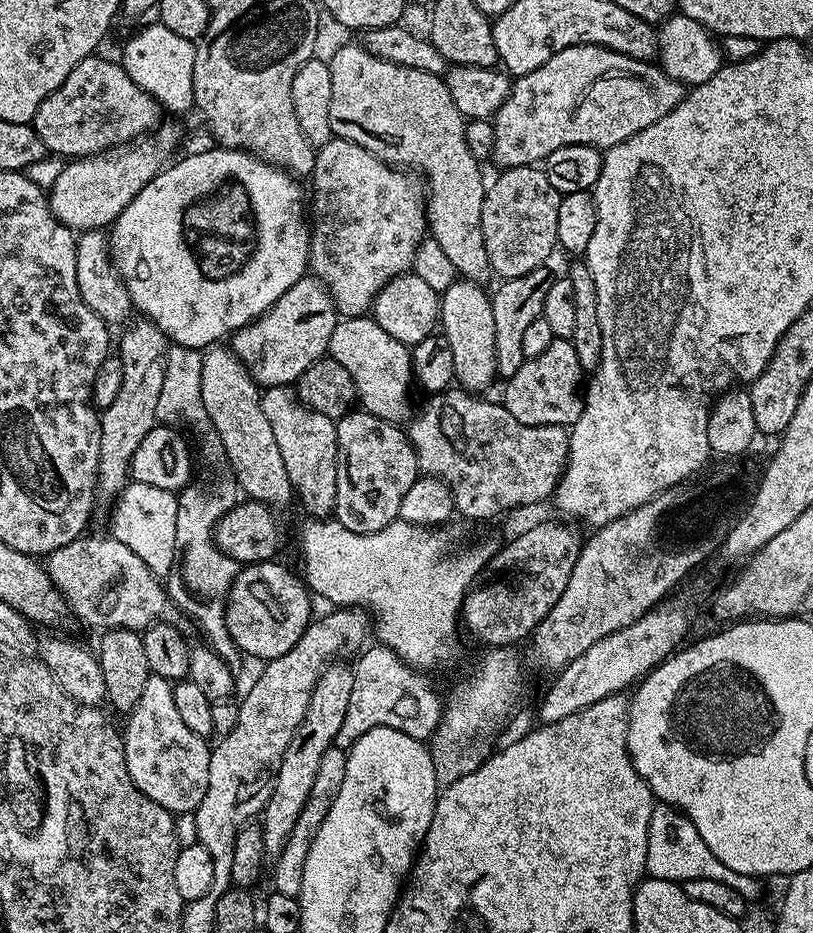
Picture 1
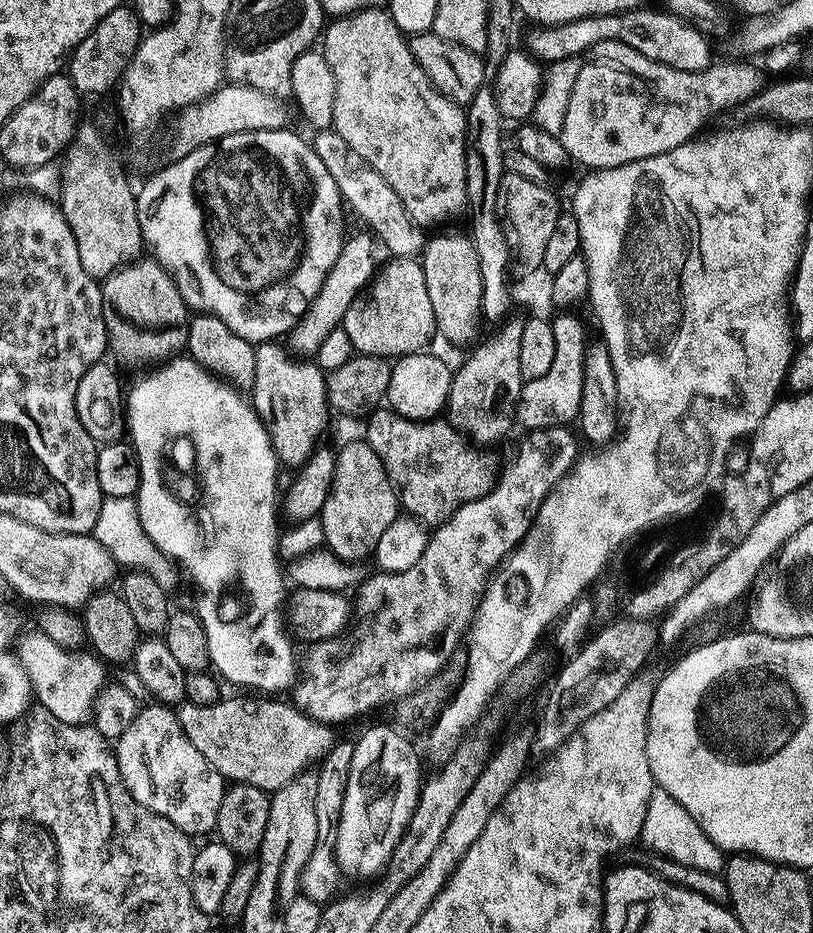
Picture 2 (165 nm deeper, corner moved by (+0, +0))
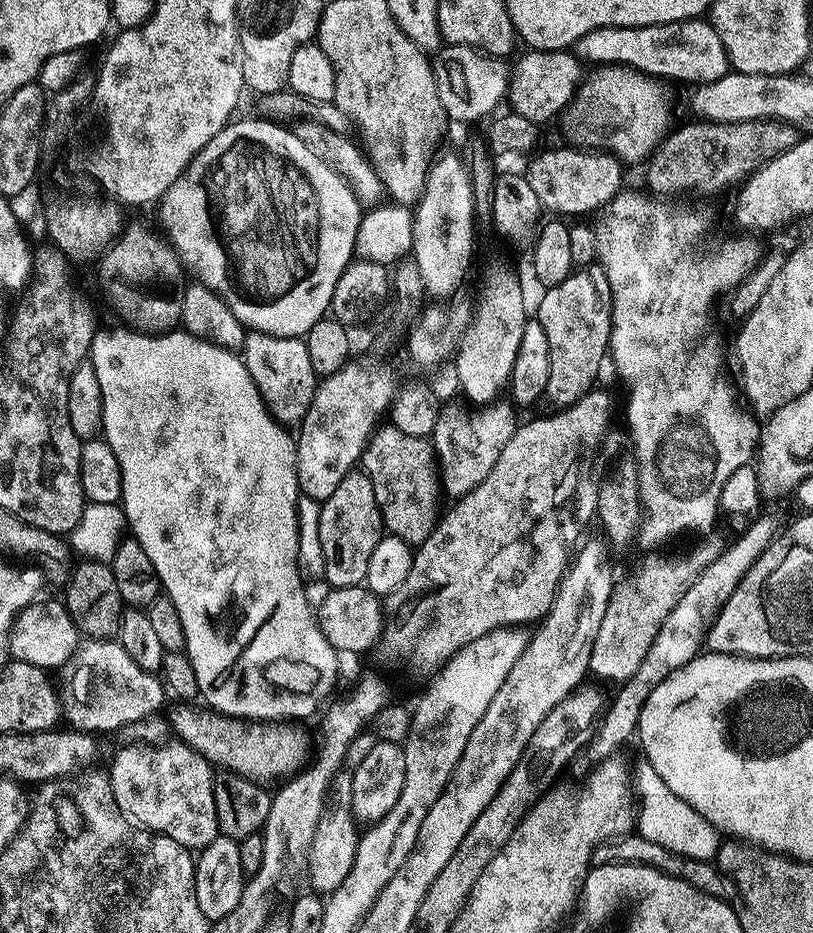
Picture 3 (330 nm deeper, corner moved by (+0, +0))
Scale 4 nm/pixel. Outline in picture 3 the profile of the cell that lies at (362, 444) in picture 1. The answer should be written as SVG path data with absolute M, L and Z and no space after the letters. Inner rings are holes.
M360 470L349 472L342 482L338 482L338 490L334 490L334 494L330 494L319 508L316 536L320 539L320 552L324 555L325 578L332 588L363 585L366 566L370 566L370 554L374 554L374 546L378 546L382 535L380 511L368 476Z

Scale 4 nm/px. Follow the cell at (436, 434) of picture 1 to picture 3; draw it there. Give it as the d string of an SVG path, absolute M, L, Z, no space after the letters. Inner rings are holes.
M391 426L379 427L373 432L372 437L368 439L368 445L364 448L364 455L362 457L362 471L365 476L368 476L370 486L373 487L374 498L378 504L378 510L380 511L380 522L383 531L390 536L397 536L399 540L406 541L410 546L419 546L432 535L434 531L434 520L432 524L432 480L434 484L434 453L432 451L431 443L427 439L418 440L416 438L410 438L406 434L402 434L402 430Z

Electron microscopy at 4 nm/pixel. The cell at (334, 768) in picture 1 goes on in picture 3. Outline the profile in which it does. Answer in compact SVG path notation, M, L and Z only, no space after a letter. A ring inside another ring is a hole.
M365 730L346 750L344 767L340 769L336 779L332 781L328 793L324 813L320 816L318 826L314 830L312 844L308 847L308 862L306 871L312 879L312 884L317 893L327 894L333 892L342 884L346 874L350 872L350 866L354 864L354 854L358 850L362 832L358 827L358 821L352 809L352 772L358 770L362 758L370 754L372 747L378 743L376 733L372 730Z

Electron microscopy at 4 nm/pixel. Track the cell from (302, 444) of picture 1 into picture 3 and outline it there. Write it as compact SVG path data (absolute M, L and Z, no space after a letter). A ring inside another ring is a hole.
M252 330L245 335L242 359L250 378L254 378L258 386L268 412L282 425L299 425L310 410L310 402L314 398L318 383L303 339L295 336L271 336Z

